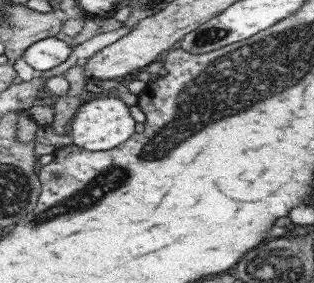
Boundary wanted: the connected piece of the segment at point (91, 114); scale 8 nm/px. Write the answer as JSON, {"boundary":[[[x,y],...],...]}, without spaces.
{"boundary":[[[95,97],[91,101],[85,101],[77,107],[69,121],[67,132],[71,136],[72,144],[85,151],[107,151],[122,144],[135,129],[127,108],[128,106],[116,97]]]}

